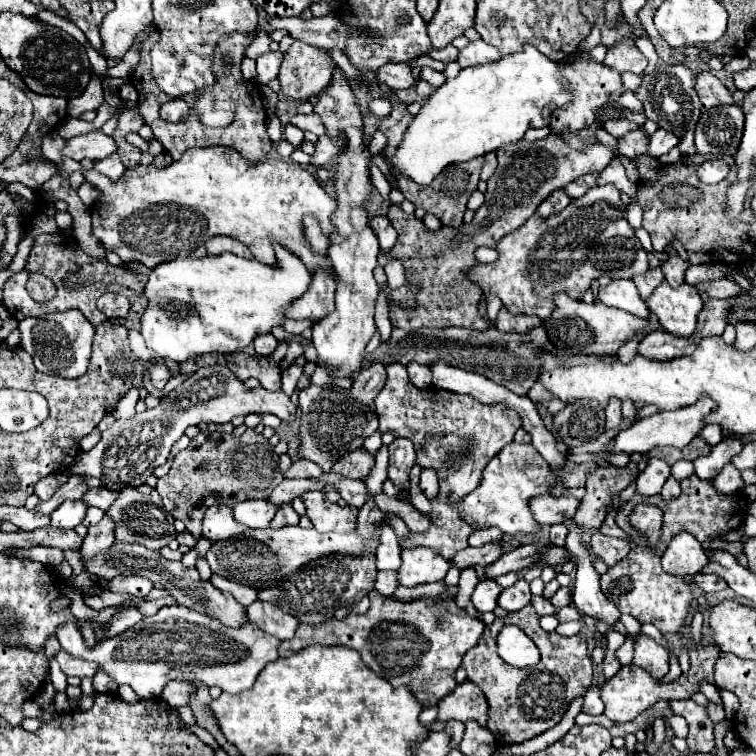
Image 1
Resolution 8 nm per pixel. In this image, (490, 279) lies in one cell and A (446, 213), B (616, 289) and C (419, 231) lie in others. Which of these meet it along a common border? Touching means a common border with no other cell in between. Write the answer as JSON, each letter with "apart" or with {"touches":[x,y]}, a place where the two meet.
{"A":"apart","B":{"touches":[621,278]},"C":{"touches":[471,281]}}

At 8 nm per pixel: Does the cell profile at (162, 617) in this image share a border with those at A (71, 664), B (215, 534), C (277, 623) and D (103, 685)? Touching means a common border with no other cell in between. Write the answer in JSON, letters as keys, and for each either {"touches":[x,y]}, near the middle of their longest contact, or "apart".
{"A":{"touches":[81,658]},"B":"apart","C":{"touches":[265,632]},"D":{"touches":[110,675]}}

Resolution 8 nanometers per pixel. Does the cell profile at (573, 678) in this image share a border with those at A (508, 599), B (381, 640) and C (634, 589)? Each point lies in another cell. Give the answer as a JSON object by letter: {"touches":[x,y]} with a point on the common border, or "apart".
{"A":{"touches":[520,608]},"B":{"touches":[472,646]},"C":"apart"}

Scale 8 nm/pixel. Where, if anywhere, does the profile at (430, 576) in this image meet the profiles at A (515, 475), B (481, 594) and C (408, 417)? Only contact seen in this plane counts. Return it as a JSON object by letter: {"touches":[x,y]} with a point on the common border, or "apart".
{"A":"apart","B":"apart","C":{"touches":[430,549]}}

